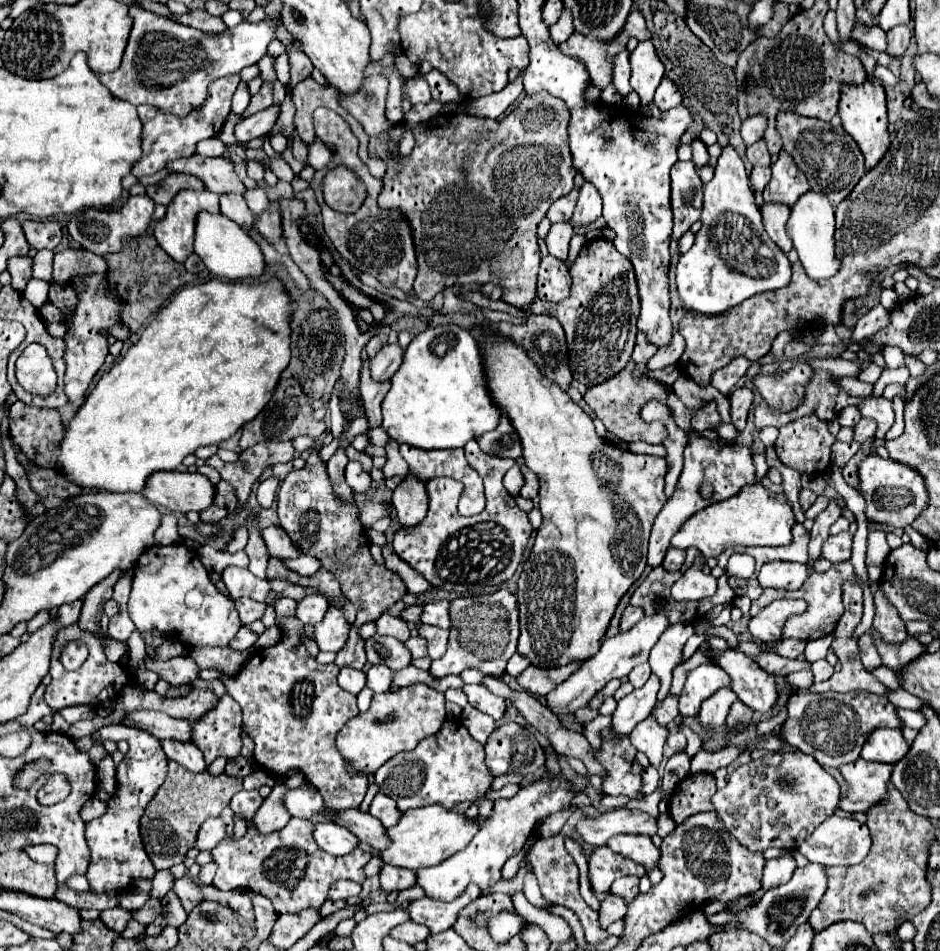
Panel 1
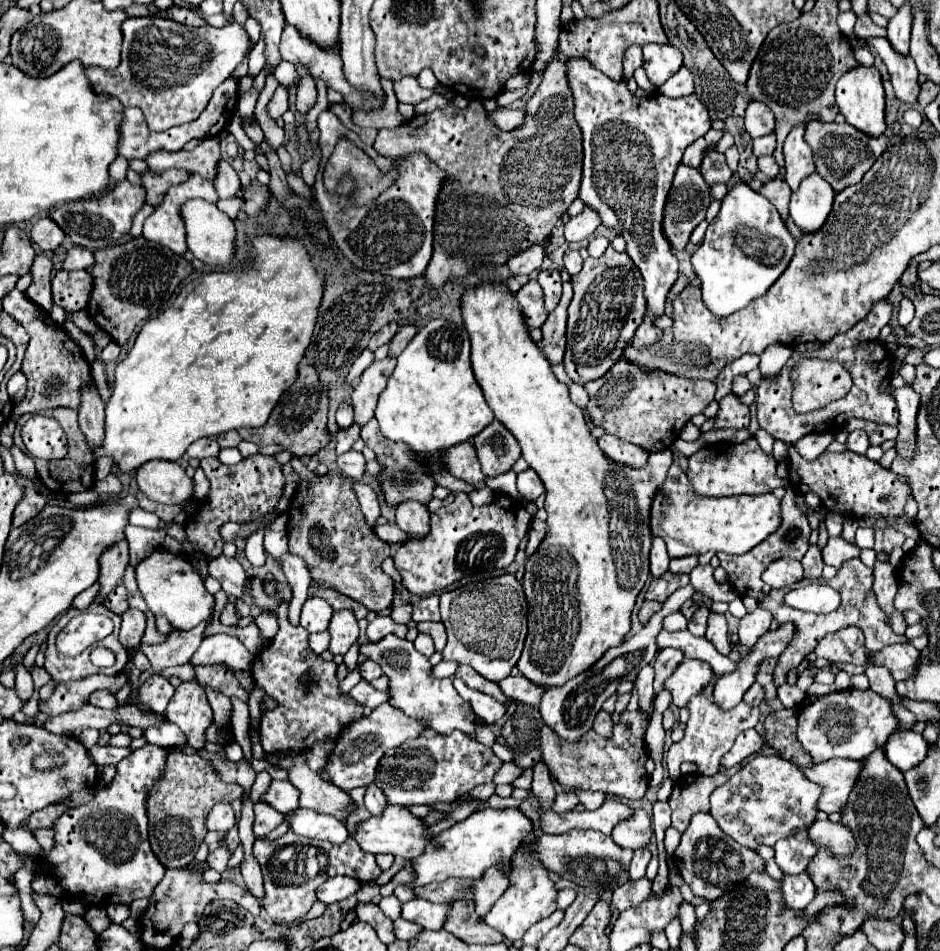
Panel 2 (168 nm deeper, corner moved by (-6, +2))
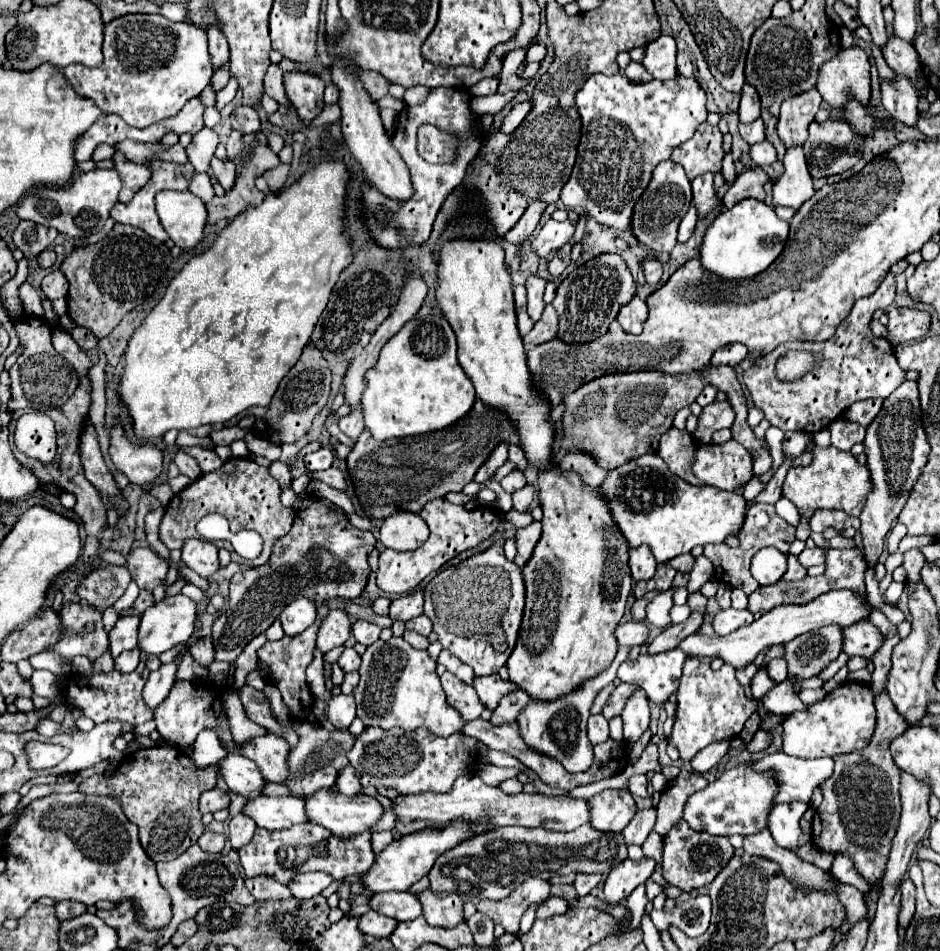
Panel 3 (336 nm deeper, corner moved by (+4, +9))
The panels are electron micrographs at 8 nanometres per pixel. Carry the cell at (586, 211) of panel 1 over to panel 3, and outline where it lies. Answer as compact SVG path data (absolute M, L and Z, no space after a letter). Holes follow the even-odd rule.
M549 220L549 224L545 224L531 238L531 244L539 256L547 256L551 250L559 250L563 244L567 244L573 238L575 228L577 228L577 222L571 222L571 220L565 220L565 222Z

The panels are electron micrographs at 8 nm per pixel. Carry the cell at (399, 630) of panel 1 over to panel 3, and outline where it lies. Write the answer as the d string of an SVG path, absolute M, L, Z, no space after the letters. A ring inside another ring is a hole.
M357 620L357 622L351 626L351 632L353 632L353 636L355 636L357 642L361 642L361 644L365 644L365 646L371 646L371 644L379 638L381 628L379 628L377 624L373 624L373 622Z

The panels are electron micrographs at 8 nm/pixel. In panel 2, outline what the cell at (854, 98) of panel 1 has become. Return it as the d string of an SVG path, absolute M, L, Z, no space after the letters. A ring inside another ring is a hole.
M857 65L851 71L847 71L839 81L837 81L837 89L835 89L835 99L837 99L837 107L843 113L845 121L853 127L857 127L859 131L871 135L871 137L879 137L883 135L883 131L887 129L885 125L885 91L881 85L881 75L875 67L865 67L865 65Z

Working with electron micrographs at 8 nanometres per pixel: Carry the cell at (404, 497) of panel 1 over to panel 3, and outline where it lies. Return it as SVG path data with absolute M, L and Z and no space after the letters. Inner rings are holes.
M397 510L381 524L381 542L385 548L393 548L399 552L419 548L429 536L429 528L419 514Z

